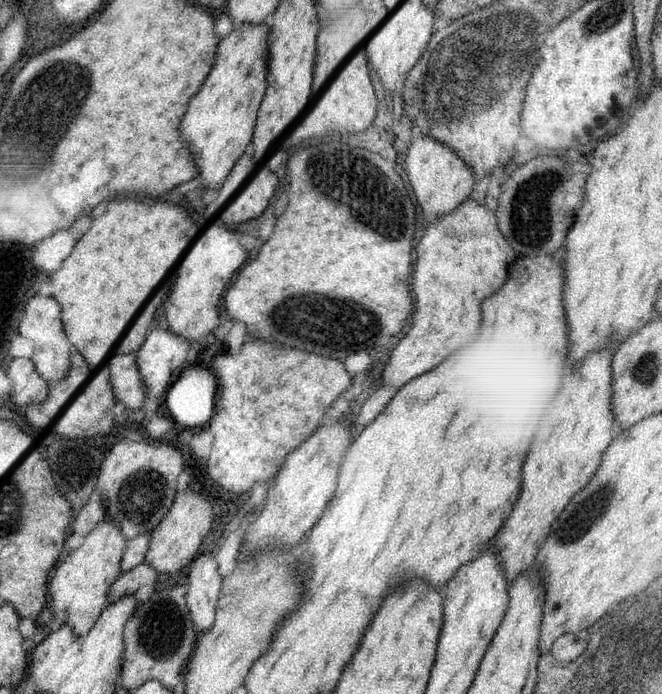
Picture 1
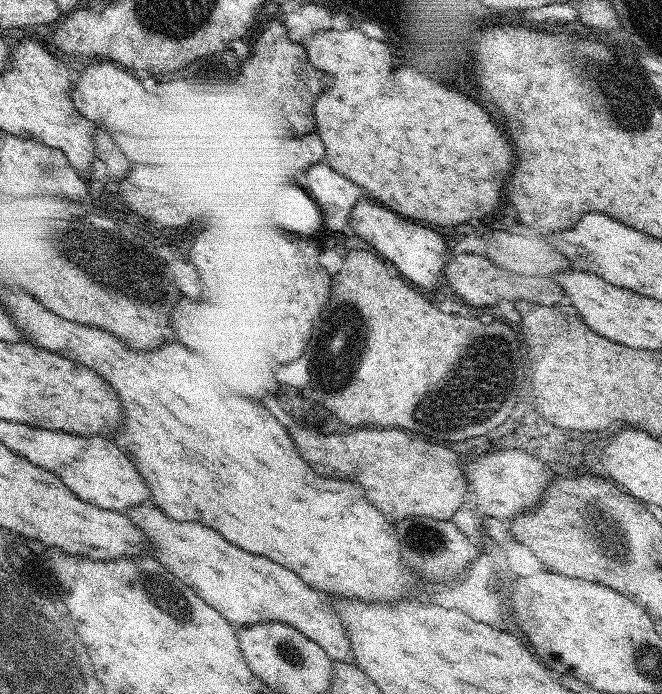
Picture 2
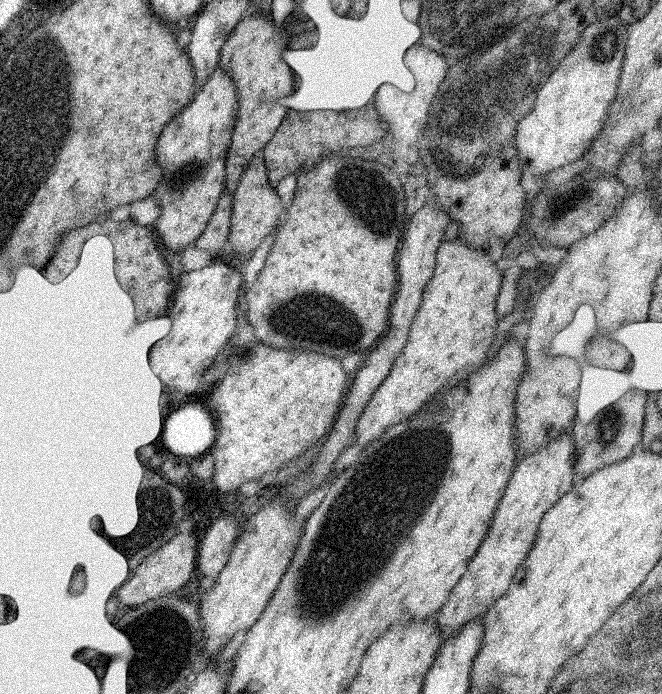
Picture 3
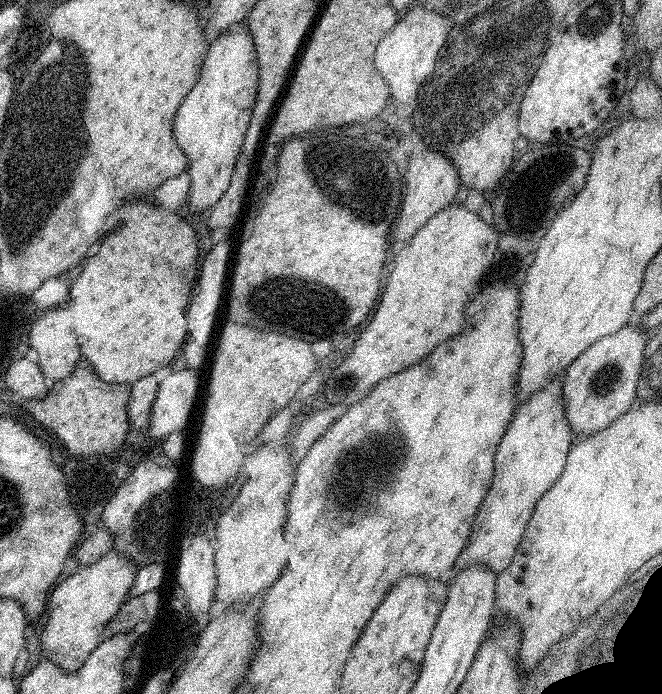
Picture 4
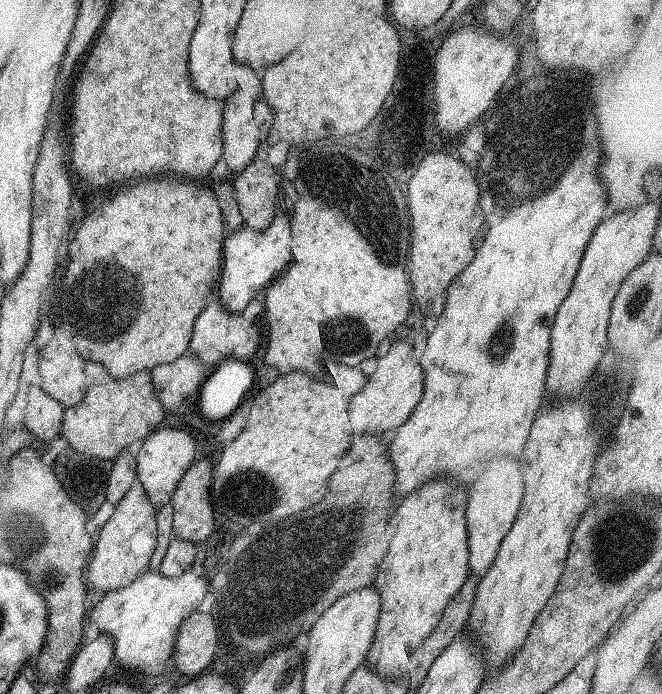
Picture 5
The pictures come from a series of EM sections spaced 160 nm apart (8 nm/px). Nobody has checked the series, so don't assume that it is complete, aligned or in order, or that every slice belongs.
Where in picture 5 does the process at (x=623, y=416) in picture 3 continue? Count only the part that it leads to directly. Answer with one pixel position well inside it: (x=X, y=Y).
(x=637, y=313)

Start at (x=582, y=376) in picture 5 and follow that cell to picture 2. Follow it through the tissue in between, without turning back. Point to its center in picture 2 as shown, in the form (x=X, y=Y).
(x=245, y=589)

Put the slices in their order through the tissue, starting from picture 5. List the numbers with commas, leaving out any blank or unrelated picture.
5, 2, 1, 4, 3

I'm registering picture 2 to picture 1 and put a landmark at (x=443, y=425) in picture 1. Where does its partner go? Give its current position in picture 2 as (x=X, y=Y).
(x=226, y=446)

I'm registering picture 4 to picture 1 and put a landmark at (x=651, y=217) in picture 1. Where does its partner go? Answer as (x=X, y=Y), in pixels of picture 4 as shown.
(x=637, y=201)

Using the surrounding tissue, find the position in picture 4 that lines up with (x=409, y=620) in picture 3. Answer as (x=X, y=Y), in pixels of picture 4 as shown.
(x=407, y=596)

